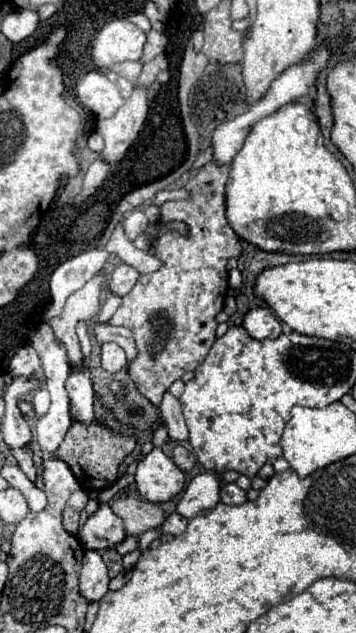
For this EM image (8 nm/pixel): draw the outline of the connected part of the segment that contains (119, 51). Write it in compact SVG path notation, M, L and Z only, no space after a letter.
M114 19L100 29L92 41L92 61L100 69L108 69L114 63L138 61L146 33L126 19Z

